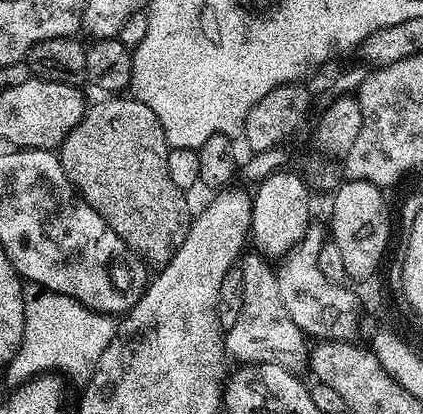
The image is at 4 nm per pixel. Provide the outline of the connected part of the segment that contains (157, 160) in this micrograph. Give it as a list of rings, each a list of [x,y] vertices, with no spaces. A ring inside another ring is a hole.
[[[110,96],[107,97],[110,99],[92,105],[67,134],[61,148],[58,148],[58,155],[69,182],[94,210],[100,212],[127,249],[151,265],[163,266],[170,262],[187,238],[192,214],[188,212],[185,191],[177,188],[168,174],[167,152],[170,143],[161,118],[141,99],[122,97],[126,96]]]

